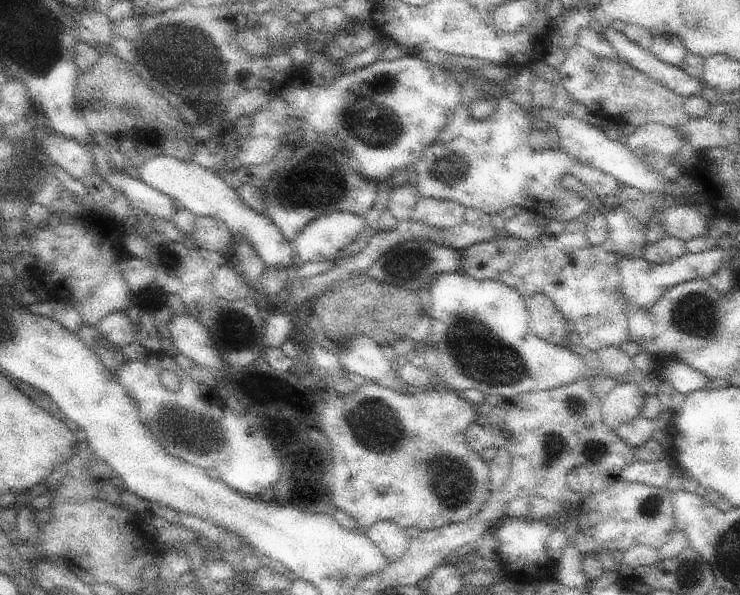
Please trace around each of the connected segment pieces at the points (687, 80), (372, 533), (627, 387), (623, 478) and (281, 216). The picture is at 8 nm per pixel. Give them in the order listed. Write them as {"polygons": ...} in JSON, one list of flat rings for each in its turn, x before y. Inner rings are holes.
{"polygons":[[[611,26,601,30,603,38,609,42,611,48,615,48,615,52,619,54,619,58,623,62,629,62,633,68,645,72,647,76,659,80,661,84,665,84,667,88,671,88,673,92,685,96,685,98,693,98,699,96,701,88,705,86,705,82,691,78,689,74,685,74,683,68,671,66,663,60,659,60,653,52,639,48,635,42,631,42,623,32,613,30]],[[377,522,363,532,391,562,397,562,399,558,403,558,403,554,409,550,409,544,411,544,411,538,395,522]],[[635,380,627,382,627,384,617,384,607,396,601,398,603,422,611,430,617,430,623,422,639,418,645,400,647,400,647,396,639,392]],[[657,460,657,462,633,462,619,474,619,482,637,482,647,484,651,488,665,488,669,478,673,476,669,468,669,460]],[[299,142,289,160,283,162,283,168,277,164,267,172,267,180,267,186,263,186,267,212,271,214,271,222,275,222,289,242,293,242,299,232,321,214,353,212,365,216,375,206,379,190,375,180,369,180,347,166,347,154,343,156,319,142],[269,174,273,176,269,178]]]}

